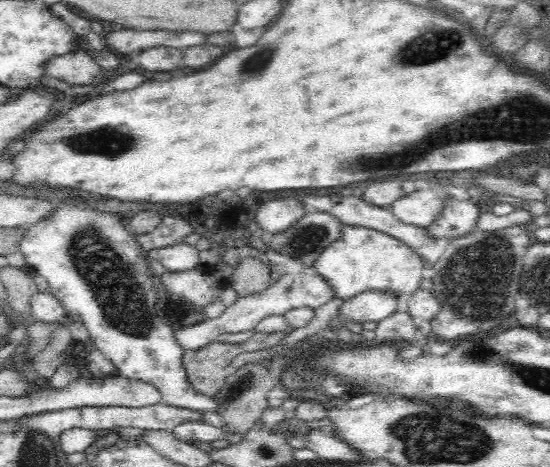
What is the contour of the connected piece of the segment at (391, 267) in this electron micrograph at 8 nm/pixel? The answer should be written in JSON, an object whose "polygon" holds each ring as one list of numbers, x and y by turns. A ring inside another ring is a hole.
{"polygon":[[340,225,340,240,328,245,313,269,331,285,335,297,351,297,374,290,411,295,421,286,424,261,402,241,359,225]]}

